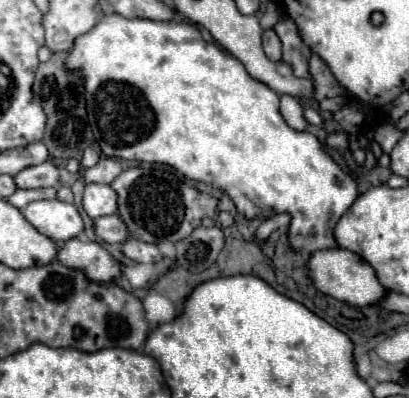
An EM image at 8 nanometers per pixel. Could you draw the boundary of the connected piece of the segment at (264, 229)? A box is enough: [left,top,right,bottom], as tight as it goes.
[255,213,290,242]

